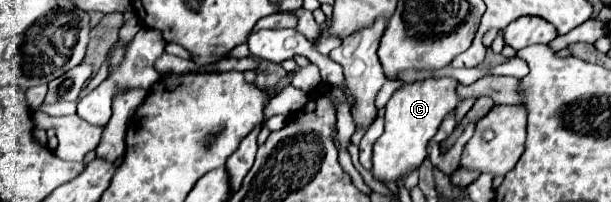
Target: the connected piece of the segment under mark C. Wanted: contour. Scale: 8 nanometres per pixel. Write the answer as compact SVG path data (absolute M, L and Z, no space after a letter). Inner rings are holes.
M431 77L425 81L409 83L389 99L385 111L385 133L373 145L371 171L377 181L397 183L399 179L407 177L411 171L417 171L423 165L429 141L437 133L445 115L457 107L455 85L457 81L451 77L441 77L441 79Z

